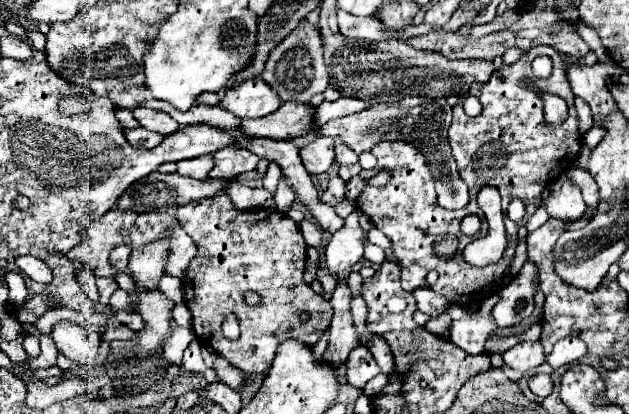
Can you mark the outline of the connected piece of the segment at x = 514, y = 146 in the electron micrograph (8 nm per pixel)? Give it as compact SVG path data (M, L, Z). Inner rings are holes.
M536 45L530 51L526 51L516 63L512 65L500 65L498 71L492 73L488 83L474 83L478 89L470 89L470 95L476 95L482 103L482 113L476 117L468 117L462 109L462 103L458 103L454 109L452 125L448 130L448 140L453 156L458 166L458 173L466 185L470 187L470 213L476 213L482 219L482 229L478 235L468 237L462 235L462 249L488 233L482 209L476 205L476 193L484 185L494 185L500 189L502 195L502 209L508 207L512 197L520 197L526 203L526 217L532 217L534 211L540 205L540 193L542 189L554 181L562 173L562 169L570 167L570 161L574 163L578 159L582 139L578 135L578 117L574 109L574 93L570 89L570 83L566 81L566 63L562 61L560 53L554 51L550 45ZM536 55L548 55L554 61L552 75L548 79L536 79L532 75L532 59ZM534 81L536 89L540 93L552 93L558 97L564 97L568 103L570 115L564 121L564 127L548 129L542 125L542 107L544 99L538 97L532 87L526 83Z

